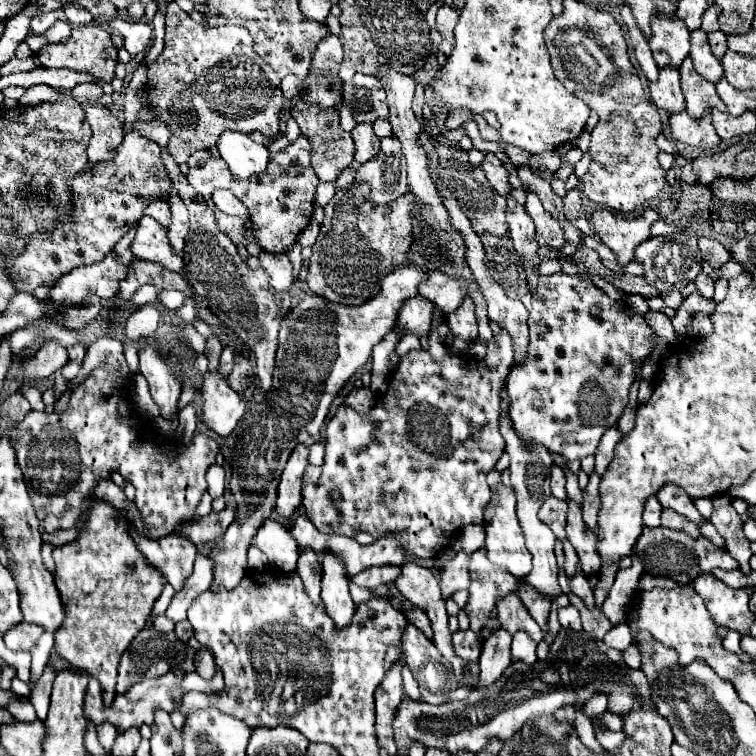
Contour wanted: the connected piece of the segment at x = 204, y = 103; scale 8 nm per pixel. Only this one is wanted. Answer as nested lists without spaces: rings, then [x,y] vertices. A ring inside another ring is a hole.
[[[176,2],[166,6],[166,46],[162,54],[148,66],[148,80],[146,92],[150,96],[150,108],[154,120],[164,122],[170,128],[170,142],[168,152],[174,156],[176,162],[186,162],[192,152],[196,150],[210,150],[222,132],[236,130],[238,132],[254,132],[260,130],[262,134],[276,136],[280,110],[282,110],[282,90],[280,90],[280,76],[252,50],[252,36],[238,26],[220,26],[220,28],[206,28],[196,24],[186,12],[180,10]]]

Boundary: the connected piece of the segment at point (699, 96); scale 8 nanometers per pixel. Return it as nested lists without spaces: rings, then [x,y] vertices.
[[[686,58],[684,64],[680,66],[680,76],[682,76],[682,88],[684,88],[684,96],[686,96],[688,114],[692,118],[698,120],[712,108],[724,110],[724,102],[720,102],[720,96],[716,94],[716,86],[712,86],[712,82],[704,80],[704,78],[700,78],[700,74],[696,74],[690,58]]]

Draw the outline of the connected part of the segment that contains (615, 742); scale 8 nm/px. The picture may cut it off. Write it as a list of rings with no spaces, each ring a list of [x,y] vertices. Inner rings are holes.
[[[598,729],[595,731],[595,736],[604,749],[610,752],[619,748],[625,740],[624,731],[615,732]]]

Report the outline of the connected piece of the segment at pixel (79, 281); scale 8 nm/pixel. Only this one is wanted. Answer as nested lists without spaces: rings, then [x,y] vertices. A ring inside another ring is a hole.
[[[108,254],[96,266],[80,266],[60,278],[56,286],[52,286],[54,308],[60,302],[66,304],[82,304],[88,294],[98,294],[100,298],[114,298],[120,292],[118,282],[128,276],[126,264],[116,260],[116,254]]]

